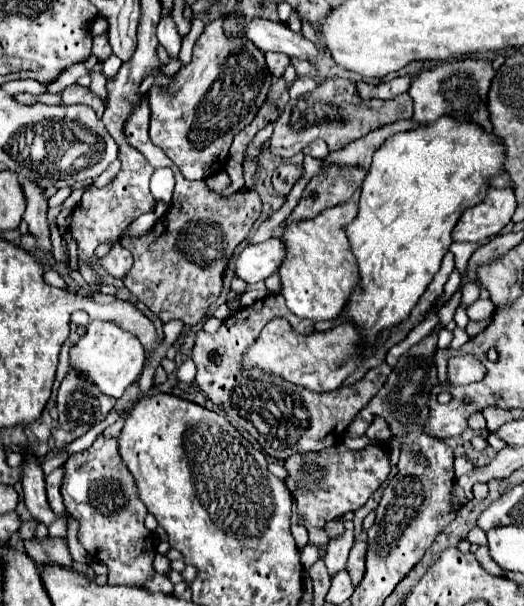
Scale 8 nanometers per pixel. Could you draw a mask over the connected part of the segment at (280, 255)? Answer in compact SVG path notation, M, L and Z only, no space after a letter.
M270 238L262 244L250 244L236 260L236 276L254 284L278 272L286 260L286 244L280 238Z

